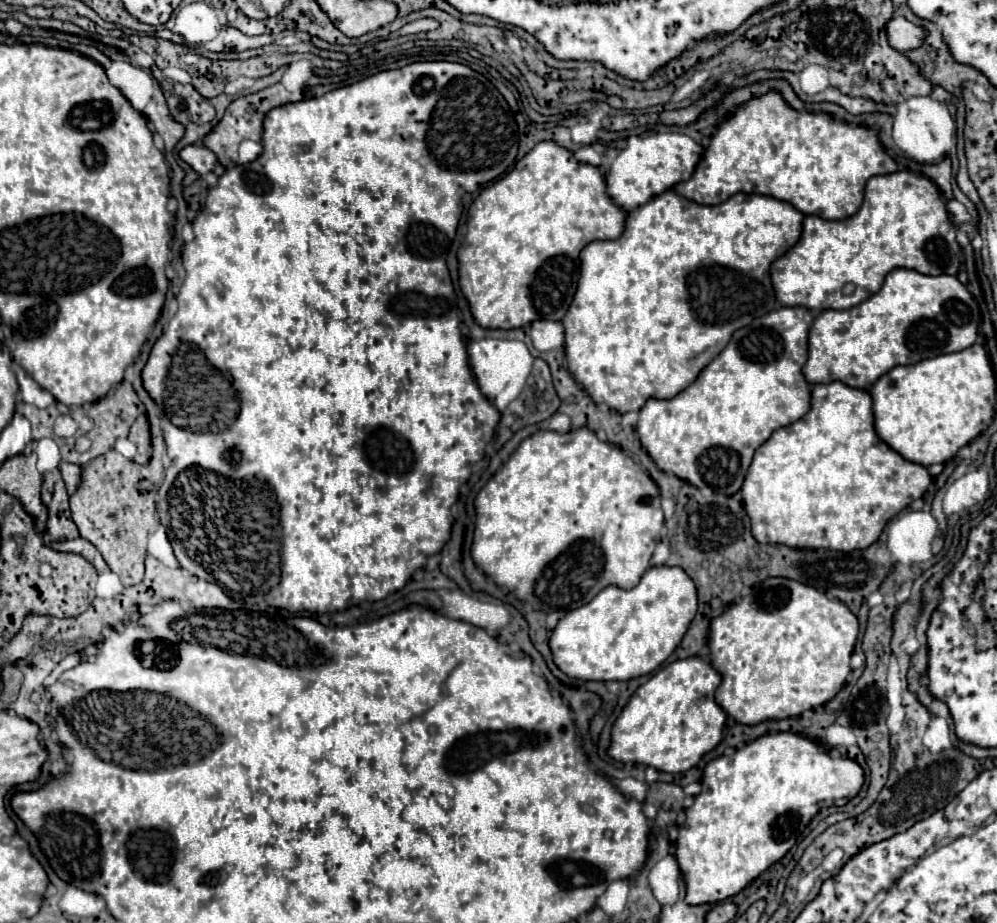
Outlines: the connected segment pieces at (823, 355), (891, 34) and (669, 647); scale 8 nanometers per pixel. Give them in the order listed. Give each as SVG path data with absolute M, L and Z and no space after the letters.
M893 269L885 277L883 287L867 301L845 311L827 309L815 319L809 331L809 359L803 367L803 375L811 385L841 381L849 387L869 391L881 375L885 375L897 365L915 365L929 357L955 353L971 347L979 335L979 327L981 327L979 307L973 295L957 277L951 275L931 277L913 269Z
M893 17L887 23L887 37L889 43L897 49L897 51L911 51L911 49L919 49L925 39L927 39L929 31L921 25L915 25L911 21L907 21L905 17Z
M667 565L649 567L637 587L625 591L625 589L621 589L621 587L609 585L609 587L605 587L591 603L587 603L587 605L583 605L583 607L579 607L579 609L569 611L569 613L557 623L557 627L553 629L553 635L551 635L551 639L549 639L549 645L551 645L551 651L553 651L553 661L555 661L555 665L557 665L565 675L575 677L575 679L583 679L583 681L613 681L613 679L615 679L615 681L627 681L627 679L633 679L633 677L647 675L647 673L655 671L655 669L677 649L677 645L681 643L683 635L687 633L687 629L689 629L695 613L697 613L697 587L695 587L693 579L685 573L685 569L681 569L681 567L667 567Z

